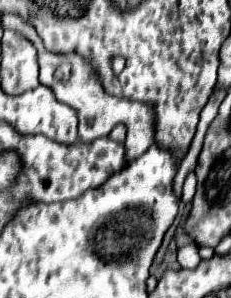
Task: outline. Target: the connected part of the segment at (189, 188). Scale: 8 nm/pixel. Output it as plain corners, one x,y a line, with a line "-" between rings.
189,172
187,180
185,180
185,184
183,184
183,196
181,196
181,200
183,200
185,204
191,204
191,200
193,200
193,194
195,194
195,186
197,186
195,174
193,174
193,172

